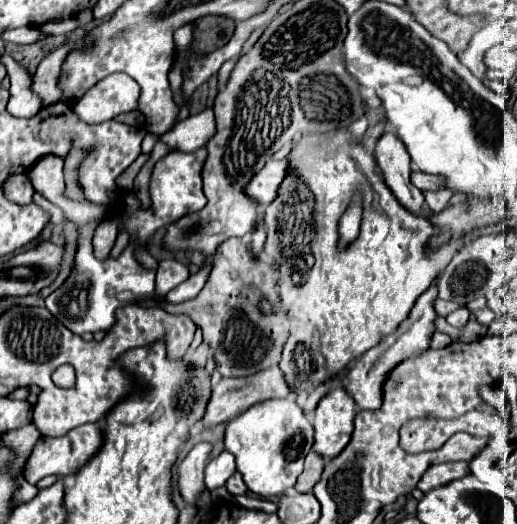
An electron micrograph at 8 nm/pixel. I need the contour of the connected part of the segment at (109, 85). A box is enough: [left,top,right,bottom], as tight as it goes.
[74,73,140,123]

